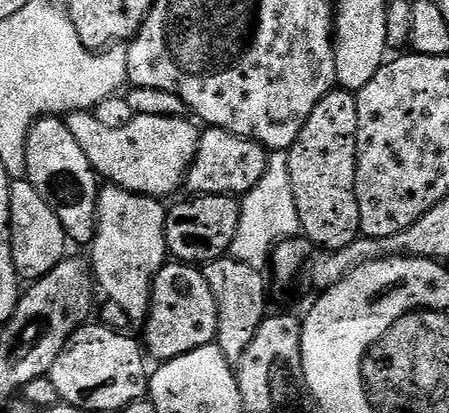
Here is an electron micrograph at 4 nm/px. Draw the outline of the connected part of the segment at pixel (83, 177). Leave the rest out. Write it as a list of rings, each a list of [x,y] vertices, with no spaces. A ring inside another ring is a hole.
[[[46,115],[32,126],[26,145],[26,165],[28,182],[34,185],[34,189],[38,189],[38,193],[42,193],[46,205],[50,205],[54,213],[58,213],[58,221],[62,221],[69,240],[73,244],[91,244],[96,236],[96,218],[102,183],[90,161],[86,161],[82,145],[74,141],[74,133],[70,133],[63,118]]]

